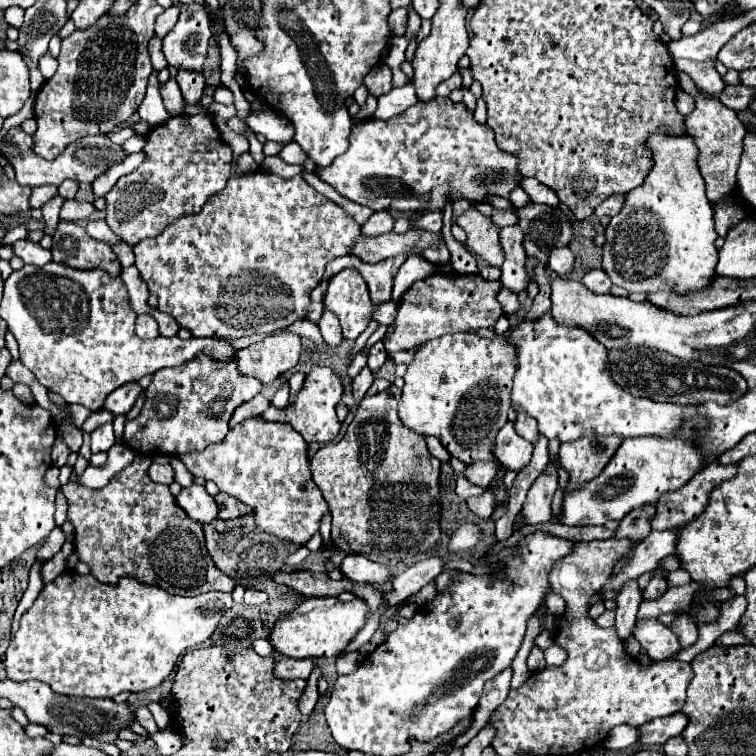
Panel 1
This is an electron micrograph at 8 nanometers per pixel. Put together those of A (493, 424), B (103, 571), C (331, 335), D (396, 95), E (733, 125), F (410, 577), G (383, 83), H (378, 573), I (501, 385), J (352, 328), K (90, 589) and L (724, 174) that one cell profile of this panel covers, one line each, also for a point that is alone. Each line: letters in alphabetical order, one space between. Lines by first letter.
A I
B
C
D
E L
F
G
H
J
K

